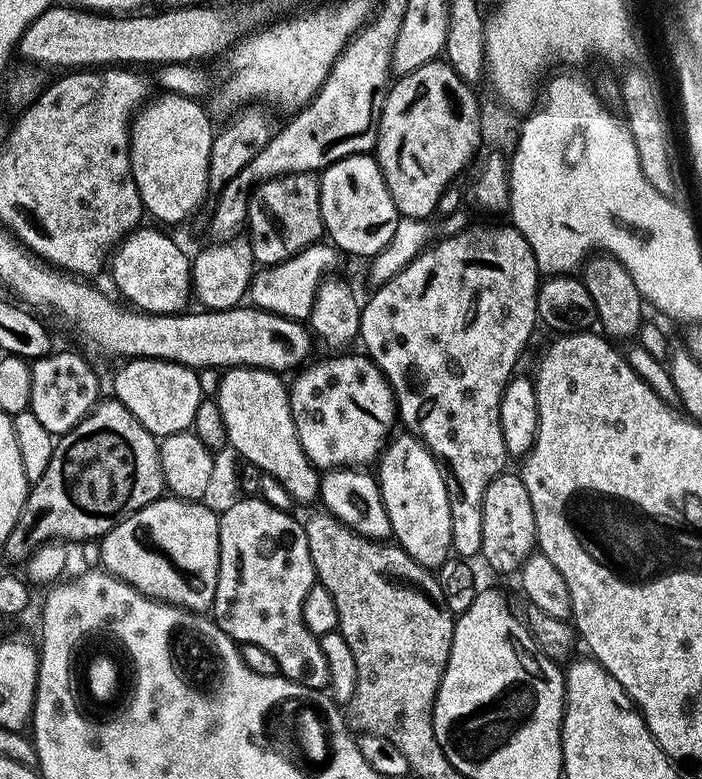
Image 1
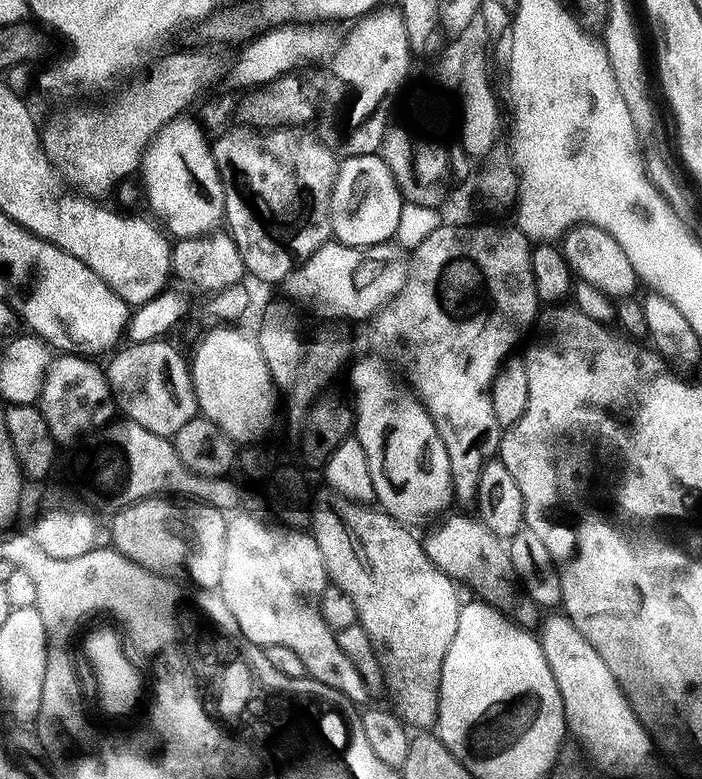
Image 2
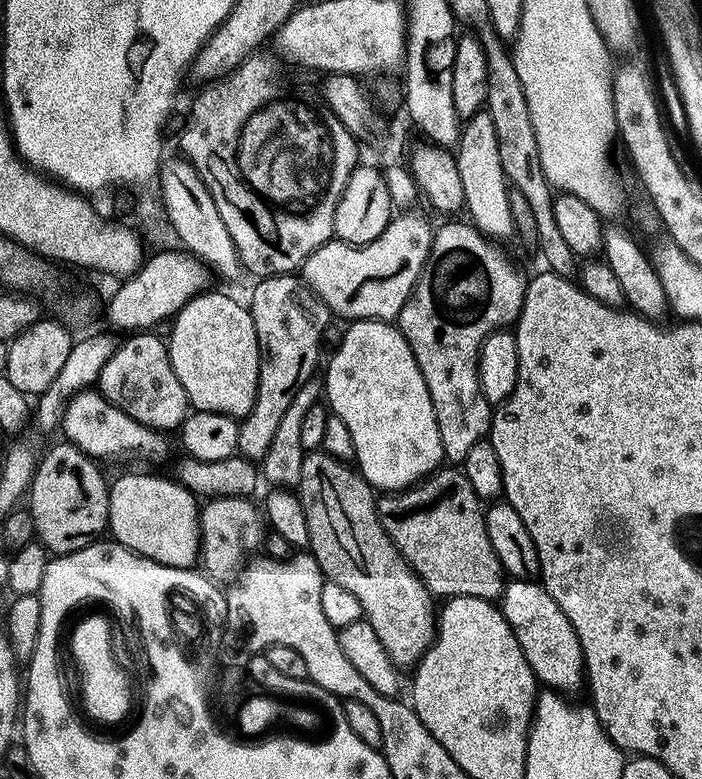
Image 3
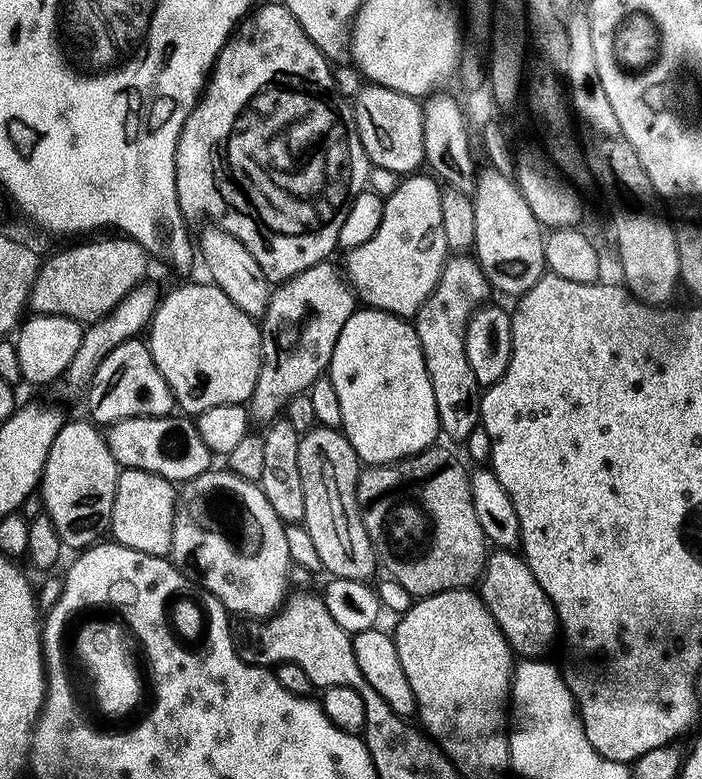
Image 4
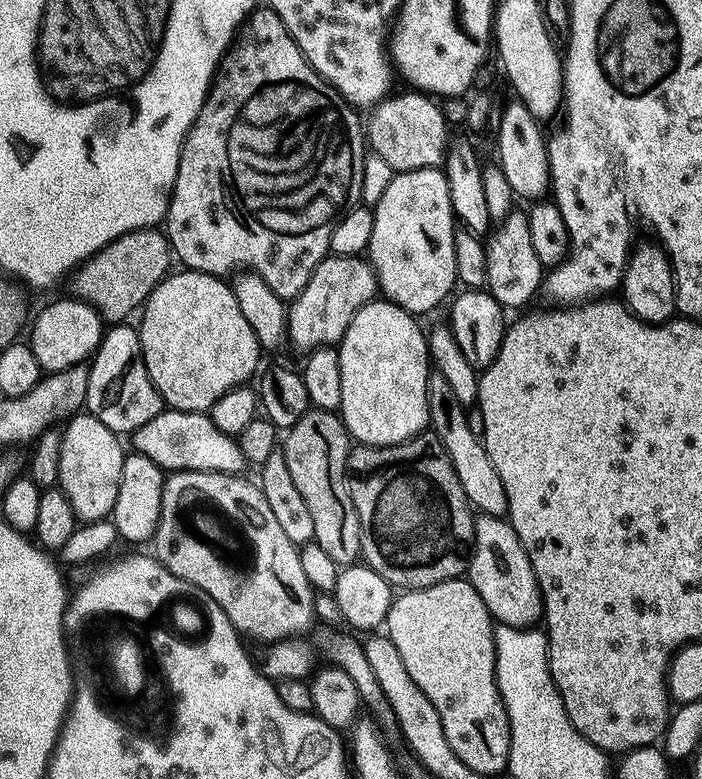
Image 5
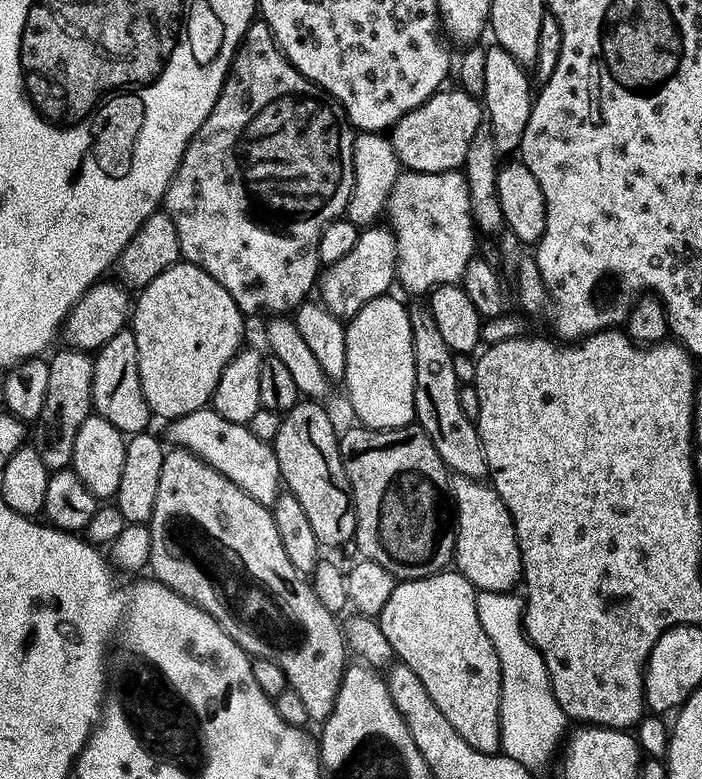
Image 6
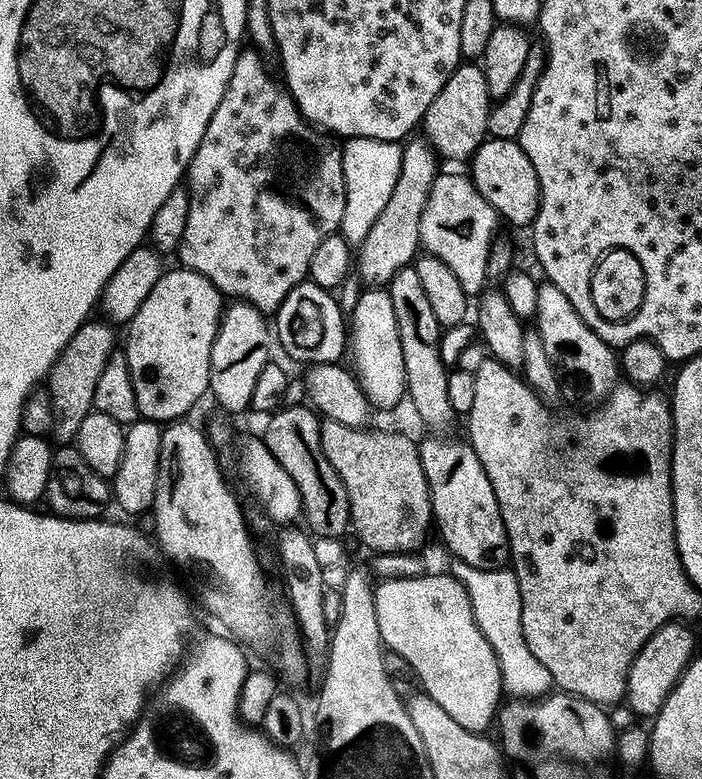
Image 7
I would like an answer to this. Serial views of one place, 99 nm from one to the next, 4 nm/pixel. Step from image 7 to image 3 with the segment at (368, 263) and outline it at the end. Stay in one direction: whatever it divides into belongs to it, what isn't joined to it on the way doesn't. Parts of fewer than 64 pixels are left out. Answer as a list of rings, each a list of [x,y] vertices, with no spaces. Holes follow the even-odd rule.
[[[299,275],[265,276],[255,283],[250,311],[260,339],[260,373],[254,406],[239,421],[236,450],[248,460],[260,462],[270,450],[270,442],[274,442],[282,417],[290,410],[290,402],[294,402],[294,394],[317,375],[320,343],[324,340],[330,313]]]

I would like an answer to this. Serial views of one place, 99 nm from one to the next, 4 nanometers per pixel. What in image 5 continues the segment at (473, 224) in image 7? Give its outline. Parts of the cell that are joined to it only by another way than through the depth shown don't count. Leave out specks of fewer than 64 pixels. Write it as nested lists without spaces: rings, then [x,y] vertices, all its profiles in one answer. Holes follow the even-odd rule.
[[[419,168],[393,175],[382,198],[373,207],[372,221],[374,230],[370,234],[366,256],[376,272],[379,291],[393,304],[412,315],[422,316],[422,313],[436,307],[457,283],[454,240],[458,228],[445,171],[440,168]]]

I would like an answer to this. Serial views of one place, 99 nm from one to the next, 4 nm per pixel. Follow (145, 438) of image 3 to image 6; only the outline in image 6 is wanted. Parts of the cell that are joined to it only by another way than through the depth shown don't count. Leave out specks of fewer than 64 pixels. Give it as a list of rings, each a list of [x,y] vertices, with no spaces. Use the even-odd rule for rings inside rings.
[[[205,406],[171,421],[167,428],[169,445],[194,453],[199,460],[204,460],[211,468],[221,472],[229,484],[250,494],[254,502],[272,506],[280,499],[282,481],[276,452],[269,441],[250,434],[247,424],[230,422],[210,406]]]

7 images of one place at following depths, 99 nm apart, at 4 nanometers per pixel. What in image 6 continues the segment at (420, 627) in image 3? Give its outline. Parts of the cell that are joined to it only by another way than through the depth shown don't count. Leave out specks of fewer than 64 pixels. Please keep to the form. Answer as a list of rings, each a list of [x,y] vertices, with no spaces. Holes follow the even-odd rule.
[[[311,398],[301,399],[289,412],[283,413],[284,421],[278,429],[278,438],[271,441],[271,445],[278,458],[283,487],[301,504],[319,543],[326,546],[326,544],[344,544],[347,540],[349,543],[355,537],[356,507],[352,504],[352,493],[340,457],[340,436],[332,425],[331,414],[323,408],[324,406],[323,403]]]

